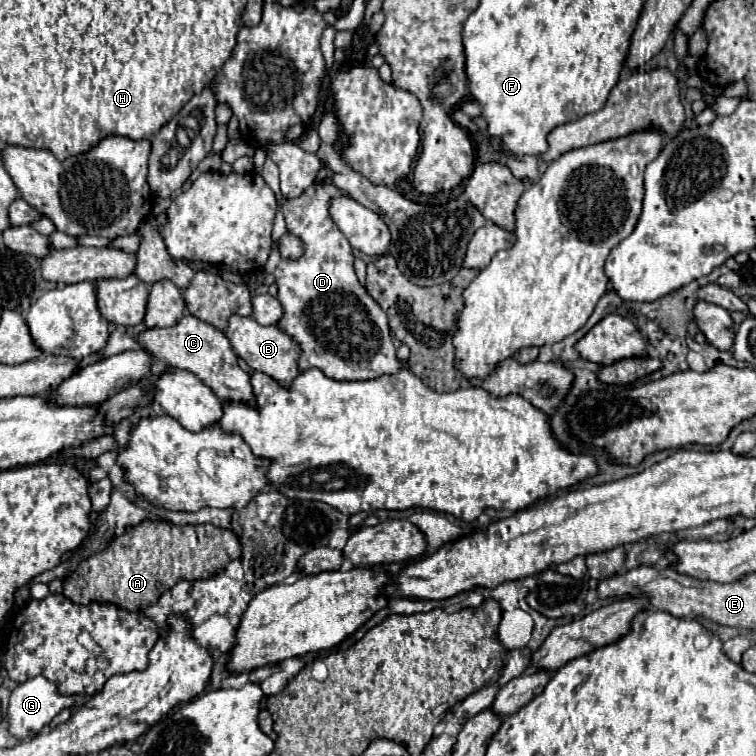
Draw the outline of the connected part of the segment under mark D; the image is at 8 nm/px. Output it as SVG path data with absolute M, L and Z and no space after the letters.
M313 183L307 191L303 191L301 197L283 201L283 215L285 215L287 229L297 237L301 237L301 241L305 243L305 253L299 259L281 259L281 263L275 269L275 283L279 287L277 299L281 301L283 307L283 317L279 319L277 327L283 333L287 333L293 341L297 341L297 345L301 347L301 355L299 355L301 371L309 367L317 367L335 381L365 381L387 373L397 373L405 365L395 355L393 337L387 325L385 311L359 283L353 269L351 245L329 217L329 201L337 195L345 195L345 193L333 185Z

